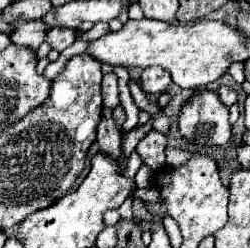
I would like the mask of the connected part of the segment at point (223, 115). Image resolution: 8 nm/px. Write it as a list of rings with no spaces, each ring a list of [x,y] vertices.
[[[195,92],[179,112],[179,132],[197,144],[225,144],[231,138],[229,110],[217,92]]]

